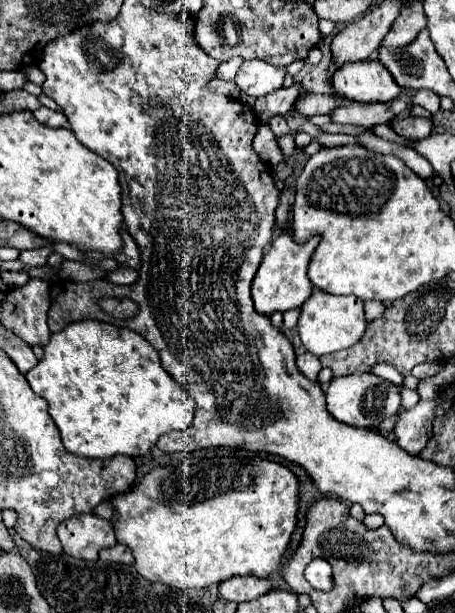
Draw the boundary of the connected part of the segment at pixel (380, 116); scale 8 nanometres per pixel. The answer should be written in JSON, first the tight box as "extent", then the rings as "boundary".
{"extent":[330,89,416,129],"boundary":[[[402,89],[402,93],[388,103],[352,103],[348,107],[338,107],[330,113],[332,121],[336,123],[354,123],[362,125],[366,129],[378,125],[378,123],[388,123],[390,119],[398,117],[404,113],[414,99],[416,91],[414,89]]]}

